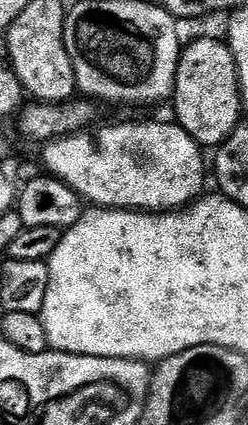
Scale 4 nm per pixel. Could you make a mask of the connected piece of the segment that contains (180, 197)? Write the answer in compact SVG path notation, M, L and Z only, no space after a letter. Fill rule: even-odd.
M173 120L170 121L126 121L123 125L106 125L103 129L99 127L91 128L89 131L81 133L71 133L69 137L56 137L52 141L47 141L41 146L42 157L41 164L44 166L45 172L51 177L57 177L59 181L66 184L67 187L74 190L83 202L89 203L94 207L103 209L137 209L143 213L165 213L175 209L184 209L189 207L192 202L197 201L203 196L206 185L206 173L208 177L208 161L202 158L204 153L203 146L196 143L196 139L192 139L192 135L188 135L188 131L184 131L184 127L180 127Z

